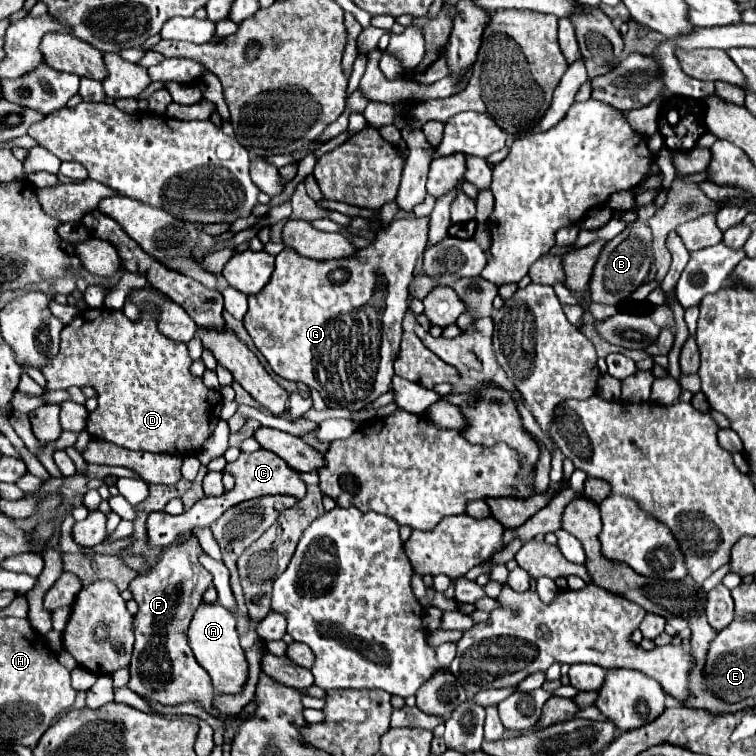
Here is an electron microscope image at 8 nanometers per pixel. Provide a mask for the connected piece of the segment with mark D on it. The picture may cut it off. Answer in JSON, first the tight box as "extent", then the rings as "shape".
{"extent":[42,302,222,456],"shape":[[[146,302],[140,306],[140,318],[130,320],[122,310],[88,308],[82,310],[62,330],[60,354],[42,370],[46,376],[46,388],[58,390],[68,386],[92,386],[98,392],[98,408],[88,414],[86,430],[90,438],[108,440],[128,450],[144,450],[156,454],[188,456],[198,454],[204,442],[212,436],[222,410],[222,396],[216,390],[204,386],[202,378],[192,376],[186,342],[174,342],[158,330],[158,306]]]}

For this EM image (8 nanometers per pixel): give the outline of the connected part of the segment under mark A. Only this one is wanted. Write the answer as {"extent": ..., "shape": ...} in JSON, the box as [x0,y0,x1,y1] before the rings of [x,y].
{"extent":[188,602,248,694],"shape":[[[218,602],[214,604],[200,604],[194,612],[192,624],[188,628],[190,648],[198,660],[198,664],[210,674],[212,686],[218,694],[240,694],[248,680],[248,660],[244,656],[244,650],[238,642],[236,632],[236,618],[222,608]]]}

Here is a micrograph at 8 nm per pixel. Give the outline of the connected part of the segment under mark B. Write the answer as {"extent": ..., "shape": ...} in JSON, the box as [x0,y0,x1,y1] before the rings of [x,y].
{"extent":[590,204,656,304],"shape":[[[652,204],[642,206],[638,210],[638,218],[630,222],[624,232],[604,244],[594,264],[594,276],[590,282],[590,296],[594,302],[600,304],[620,304],[622,300],[630,298],[630,294],[648,280],[650,266],[654,264],[654,250],[652,250],[652,230],[648,220],[654,216],[656,208]]]}

